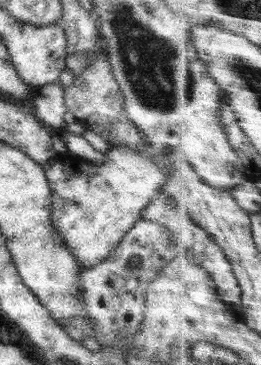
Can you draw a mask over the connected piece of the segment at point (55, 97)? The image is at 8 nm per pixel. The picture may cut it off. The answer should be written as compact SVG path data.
M57 81L43 87L37 88L37 95L33 101L33 107L35 107L34 113L41 124L45 127L49 127L54 133L59 133L66 126L65 124L65 112L68 110L64 102L64 89L62 85Z

